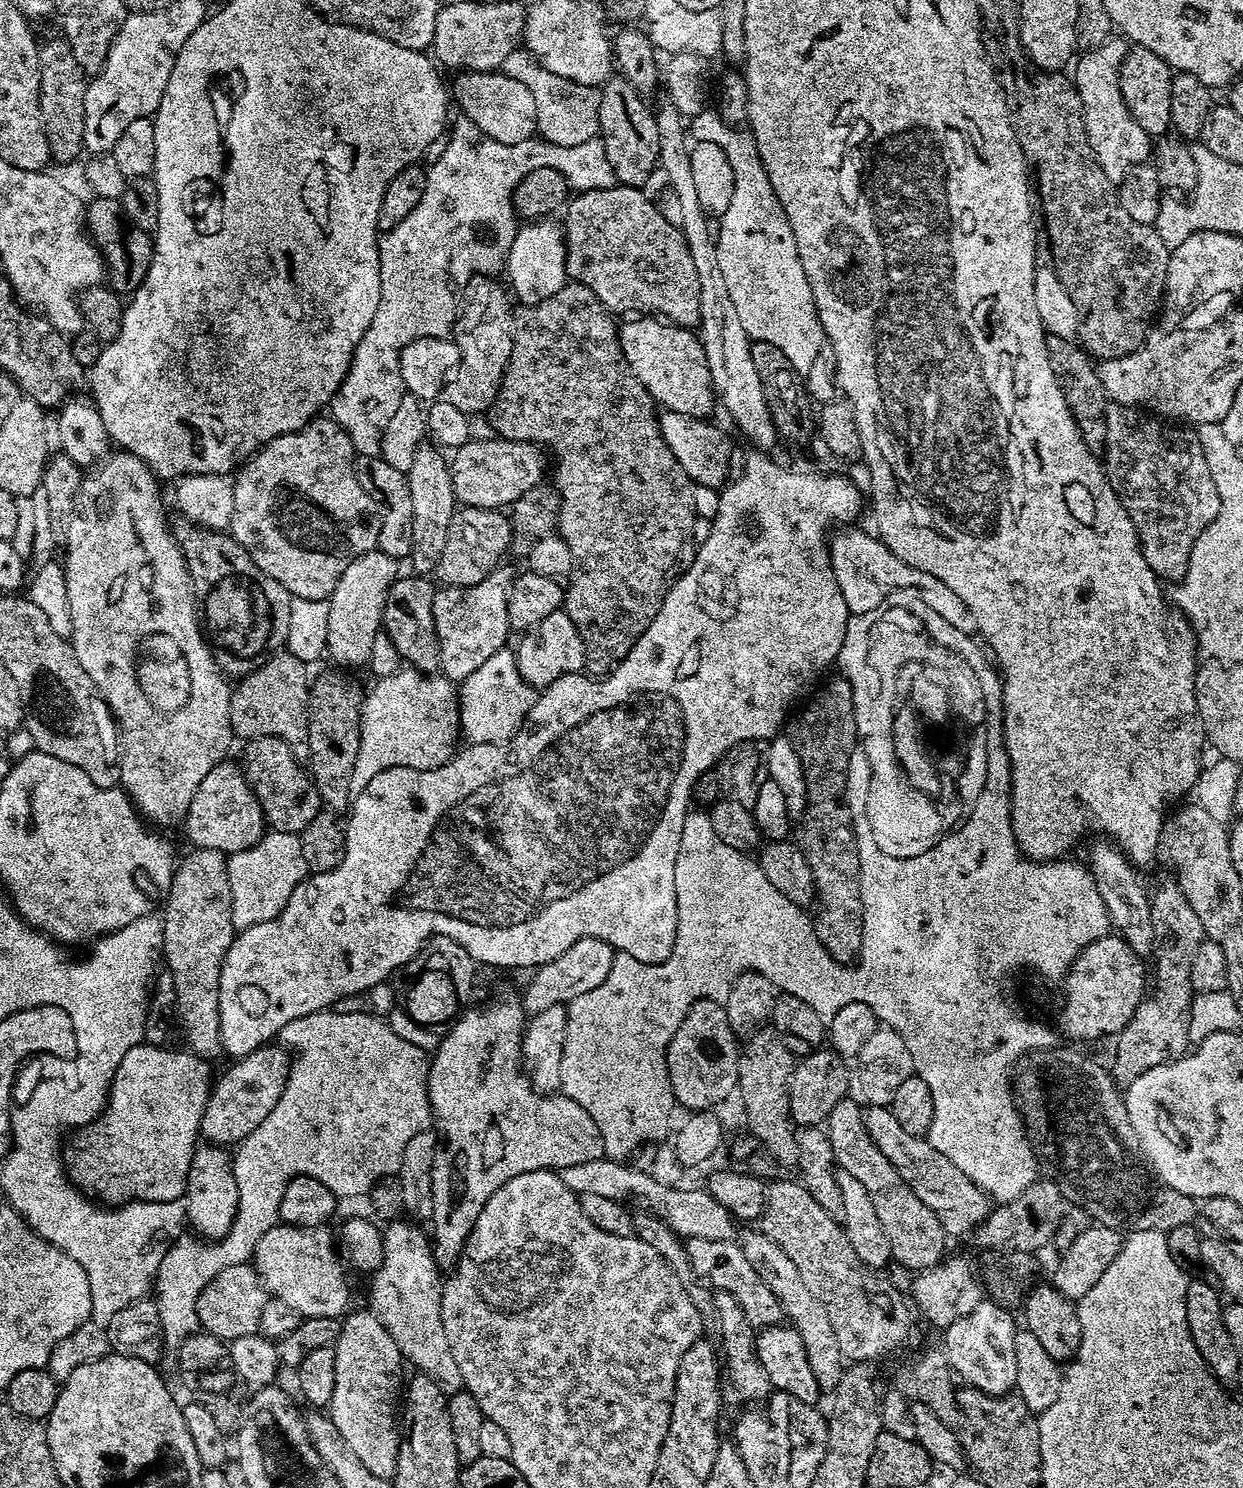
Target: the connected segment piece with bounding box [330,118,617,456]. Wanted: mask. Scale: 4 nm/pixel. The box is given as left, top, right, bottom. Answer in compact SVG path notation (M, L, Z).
M460 118L457 119L458 122L456 125L453 123L450 128L450 135L443 141L444 149L440 152L440 157L437 158L436 161L433 162L432 165L427 165L426 171L428 173L428 177L426 178L426 190L422 194L422 202L418 202L418 206L414 206L414 210L410 210L410 214L406 214L406 218L402 218L402 222L398 222L398 226L394 226L392 229L389 230L389 232L383 233L379 237L378 243L380 245L380 297L378 298L378 310L374 314L374 322L370 322L370 326L366 330L366 334L362 334L362 342L358 342L358 346L354 350L354 354L352 355L352 360L350 363L348 363L348 373L346 374L346 378L344 381L340 384L340 389L336 392L336 397L332 400L332 403L330 405L330 416L331 419L335 420L337 424L340 424L342 426L342 430L346 430L346 434L350 438L350 442L352 443L353 449L359 455L362 456L380 456L380 439L382 438L382 434L386 430L386 425L390 423L390 417L393 416L394 410L398 410L398 402L402 402L402 398L406 394L406 389L404 387L404 383L402 382L402 378L400 377L400 352L405 348L406 345L408 345L409 342L411 342L412 339L414 339L414 331L412 332L412 316L428 316L428 328L426 328L427 335L434 336L437 338L444 338L449 335L453 331L453 324L456 321L457 313L458 313L458 300L456 302L456 287L459 286L459 284L462 284L462 286L467 285L469 283L470 278L492 278L495 277L495 272L503 273L505 271L506 265L508 263L508 251L510 250L510 246L514 242L514 238L516 237L516 230L518 227L518 215L515 212L515 208L512 205L512 191L515 190L515 187L518 186L520 182L522 182L522 178L530 174L532 170L537 170L538 167L554 167L556 169L566 170L567 175L569 177L577 176L580 180L588 180L586 182L586 188L587 190L598 190L599 188L615 188L617 187L616 183L616 175L614 174L614 170L610 170L610 162L606 158L606 150L604 149L604 143L599 140L599 138L594 140L587 140L586 142L582 142L582 146L570 146L569 148L566 148L564 146L554 146L550 143L549 140L542 140L539 138L533 138L530 140L527 140L526 142L514 142L513 144L502 144L500 142L494 142L490 137L484 136L480 133L478 129L476 129L475 124L471 124L469 120Z

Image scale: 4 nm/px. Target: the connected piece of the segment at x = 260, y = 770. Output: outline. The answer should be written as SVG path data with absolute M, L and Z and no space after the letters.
M259 736L256 740L247 741L243 747L244 777L248 779L252 793L260 800L267 827L274 832L303 832L322 811L320 795L305 765L297 760L282 738Z

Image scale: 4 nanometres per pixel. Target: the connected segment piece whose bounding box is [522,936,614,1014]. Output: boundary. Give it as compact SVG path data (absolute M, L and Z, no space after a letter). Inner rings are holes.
M587 936L574 942L570 950L558 954L558 958L550 962L541 964L531 973L532 981L525 986L524 992L522 991L525 1013L535 1014L542 1010L550 1010L550 1006L555 1004L567 1005L574 998L578 998L578 994L586 994L602 986L602 982L606 982L606 974L610 974L613 955L614 949L598 938Z

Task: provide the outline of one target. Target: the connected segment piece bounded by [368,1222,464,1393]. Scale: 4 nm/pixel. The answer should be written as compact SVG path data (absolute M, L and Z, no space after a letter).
M392 1222L383 1229L384 1233L384 1257L380 1267L371 1273L372 1285L368 1288L368 1300L371 1311L380 1317L380 1321L386 1326L390 1338L398 1346L401 1357L408 1360L416 1367L417 1373L434 1378L441 1388L449 1393L461 1391L464 1388L464 1379L458 1370L458 1362L454 1362L454 1354L450 1350L450 1342L446 1338L446 1330L442 1326L442 1314L440 1313L440 1290L442 1287L442 1269L436 1265L436 1259L432 1253L431 1239L426 1235L423 1227L415 1223Z

